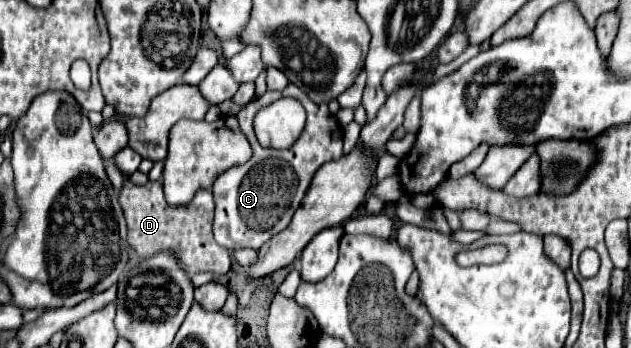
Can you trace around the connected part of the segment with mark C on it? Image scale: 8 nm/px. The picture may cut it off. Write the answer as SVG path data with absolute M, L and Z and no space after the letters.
M292 83L284 91L266 91L262 99L282 99L282 97L294 97L306 109L306 127L298 137L298 141L284 151L262 147L254 135L254 127L250 119L250 115L256 115L258 111L258 101L250 101L238 113L238 121L242 131L246 131L254 155L244 165L224 171L214 181L214 189L212 189L216 203L214 239L218 245L226 247L228 251L236 251L244 247L258 249L264 243L268 243L274 235L284 231L292 221L292 215L298 209L304 193L308 191L318 167L342 157L342 137L340 137L342 127L328 111L328 105L312 103L306 97L306 93Z

